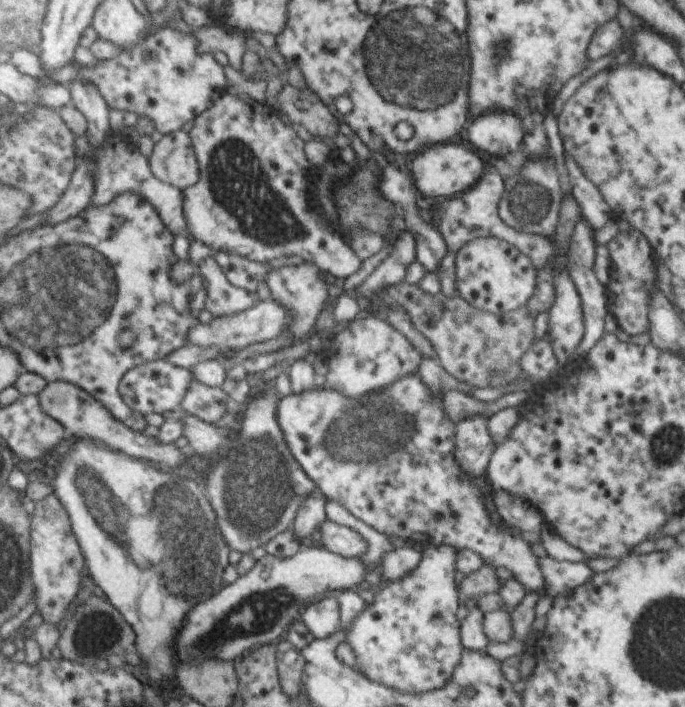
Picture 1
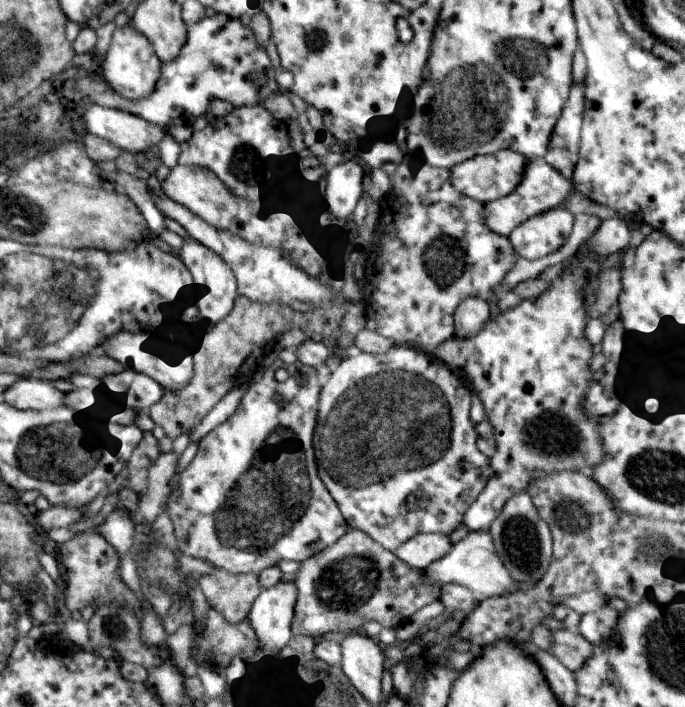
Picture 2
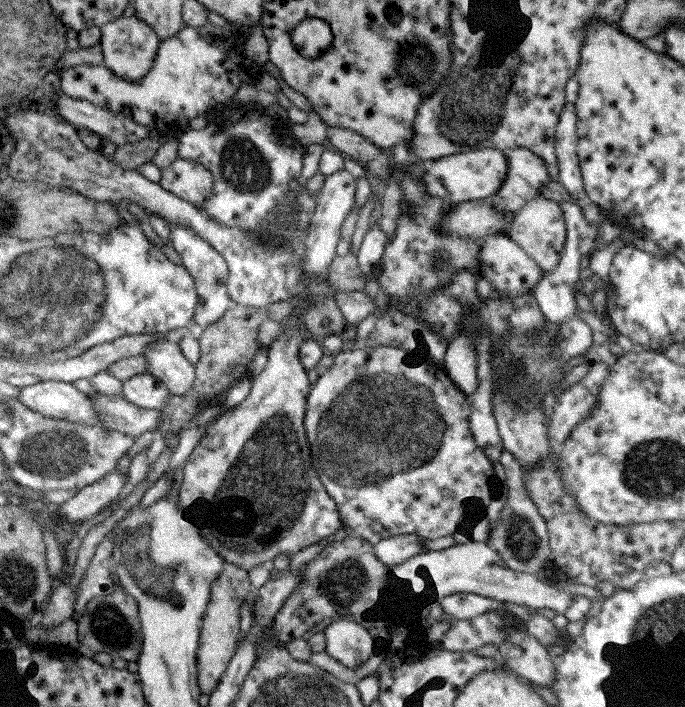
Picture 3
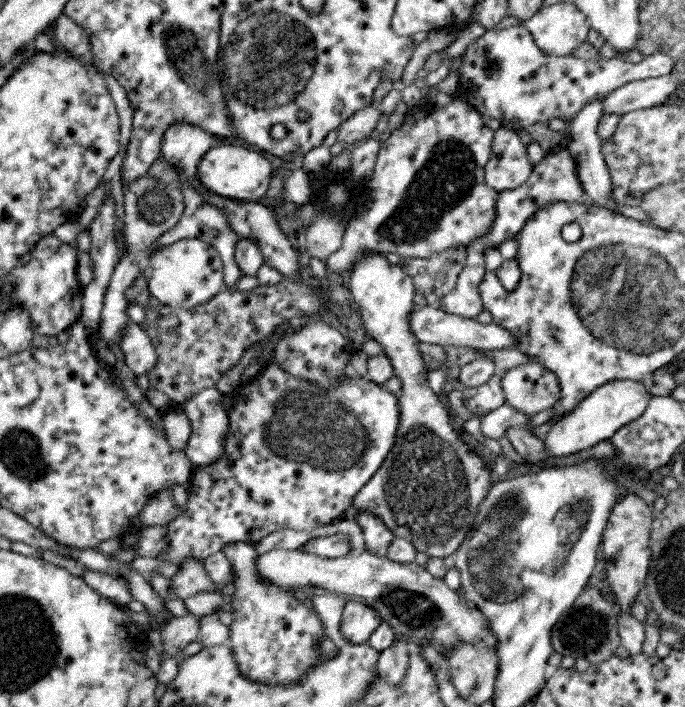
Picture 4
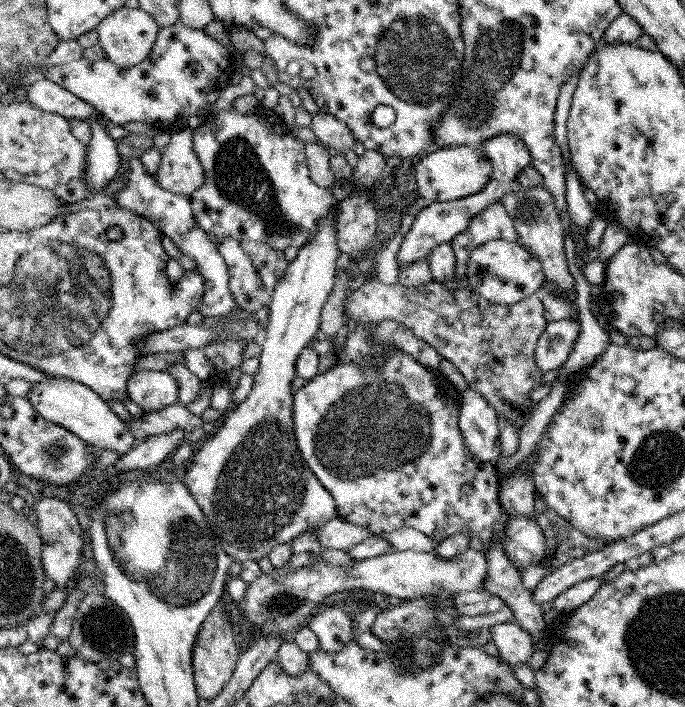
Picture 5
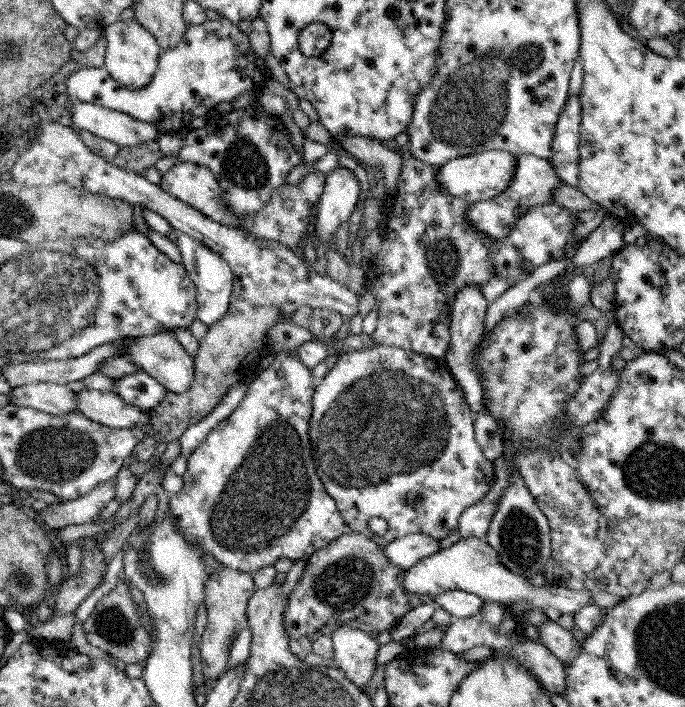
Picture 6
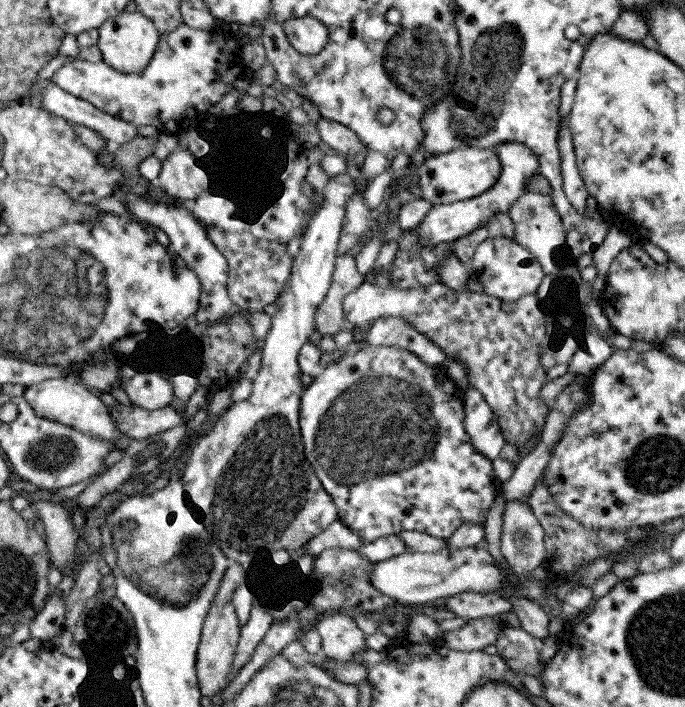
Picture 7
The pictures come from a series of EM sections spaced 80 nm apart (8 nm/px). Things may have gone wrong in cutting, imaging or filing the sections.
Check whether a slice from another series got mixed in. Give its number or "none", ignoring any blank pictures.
none

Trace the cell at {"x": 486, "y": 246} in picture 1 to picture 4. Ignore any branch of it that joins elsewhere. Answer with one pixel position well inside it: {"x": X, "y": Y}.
{"x": 188, "y": 273}

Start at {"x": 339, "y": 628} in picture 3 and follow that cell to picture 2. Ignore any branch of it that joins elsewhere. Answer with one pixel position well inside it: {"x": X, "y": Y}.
{"x": 363, "y": 661}

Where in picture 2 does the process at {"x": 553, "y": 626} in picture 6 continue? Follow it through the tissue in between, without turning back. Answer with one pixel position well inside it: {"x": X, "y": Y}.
{"x": 571, "y": 650}

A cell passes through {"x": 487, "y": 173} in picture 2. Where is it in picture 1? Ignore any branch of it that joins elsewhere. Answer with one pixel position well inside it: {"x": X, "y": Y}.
{"x": 445, "y": 172}

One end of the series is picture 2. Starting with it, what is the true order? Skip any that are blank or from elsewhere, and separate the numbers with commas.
2, 6, 3, 7, 5, 4, 1

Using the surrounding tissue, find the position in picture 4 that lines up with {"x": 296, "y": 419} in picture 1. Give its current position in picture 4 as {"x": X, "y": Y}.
{"x": 388, "y": 419}

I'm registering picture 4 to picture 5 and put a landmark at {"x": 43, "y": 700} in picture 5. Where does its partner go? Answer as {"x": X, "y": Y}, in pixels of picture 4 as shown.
{"x": 641, "y": 700}

